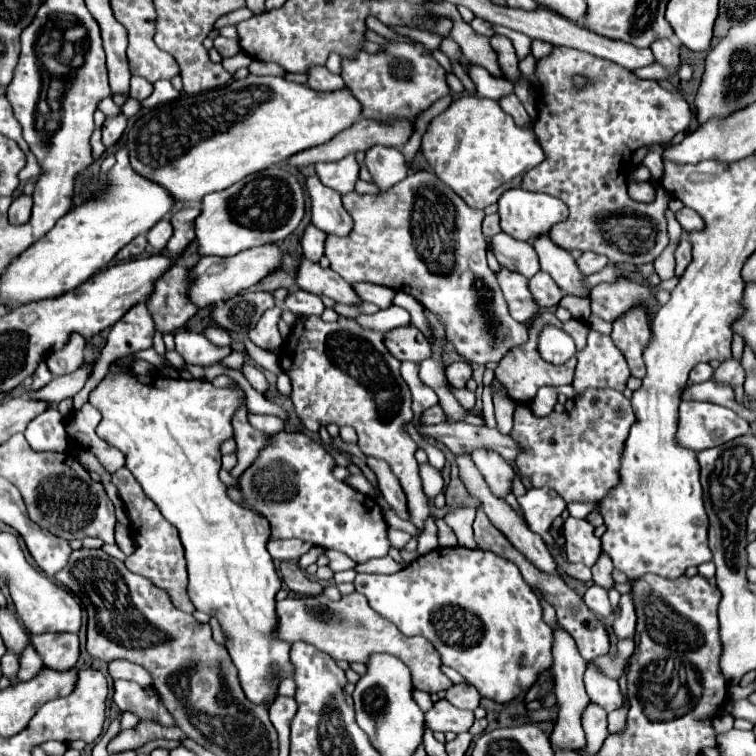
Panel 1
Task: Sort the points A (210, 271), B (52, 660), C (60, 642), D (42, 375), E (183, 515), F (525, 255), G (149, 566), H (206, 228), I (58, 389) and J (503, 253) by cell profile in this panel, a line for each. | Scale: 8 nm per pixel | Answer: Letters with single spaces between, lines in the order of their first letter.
A
B C
D
E
F J
G
H
I

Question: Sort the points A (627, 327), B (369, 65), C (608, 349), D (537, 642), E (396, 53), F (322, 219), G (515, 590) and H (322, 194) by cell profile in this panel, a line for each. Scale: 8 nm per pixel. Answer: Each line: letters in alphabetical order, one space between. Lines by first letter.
A
B E
C
D G
F H

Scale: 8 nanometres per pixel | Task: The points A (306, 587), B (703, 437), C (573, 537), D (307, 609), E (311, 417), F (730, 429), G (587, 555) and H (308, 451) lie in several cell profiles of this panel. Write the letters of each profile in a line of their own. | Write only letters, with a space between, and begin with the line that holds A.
A
B F
C G
D
E
H

